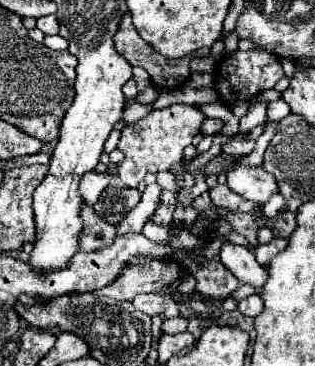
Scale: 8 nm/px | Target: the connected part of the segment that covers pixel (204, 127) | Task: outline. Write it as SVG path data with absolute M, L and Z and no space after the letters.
M206 118L201 125L200 133L203 134L203 136L208 136L220 132L222 128L223 120Z

